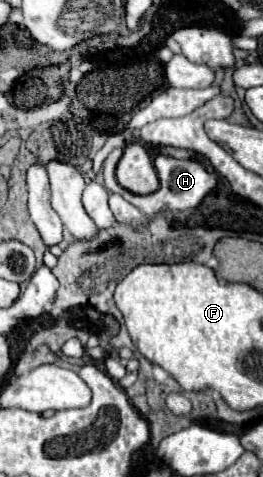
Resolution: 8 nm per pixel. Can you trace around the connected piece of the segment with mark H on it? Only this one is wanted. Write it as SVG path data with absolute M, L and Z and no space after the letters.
M115 147L109 157L103 163L103 177L105 177L105 187L109 189L109 193L117 193L123 199L127 199L131 205L135 205L141 213L145 213L147 217L155 217L157 213L163 213L165 209L173 209L173 211L191 211L195 209L215 187L217 187L217 175L209 169L205 169L201 163L191 161L191 159L173 159L173 157L165 157L165 155L157 155L155 157L155 169L161 181L159 191L151 193L151 195L133 195L127 189L123 189L117 179L115 179L115 167L117 161L121 157L123 149Z

